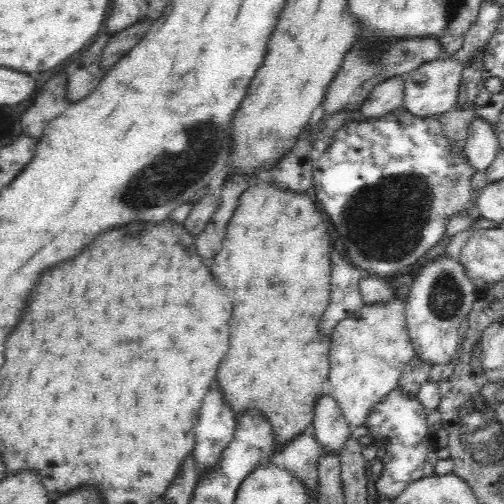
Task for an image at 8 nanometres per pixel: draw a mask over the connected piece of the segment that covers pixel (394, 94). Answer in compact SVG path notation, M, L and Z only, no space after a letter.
M394 76L376 84L359 110L366 119L382 116L404 102L405 76Z

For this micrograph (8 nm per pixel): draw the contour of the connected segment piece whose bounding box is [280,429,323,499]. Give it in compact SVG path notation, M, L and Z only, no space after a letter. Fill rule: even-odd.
M309 429L292 437L280 451L284 456L284 467L292 471L316 499L318 496L316 467L323 448L316 441L313 431Z

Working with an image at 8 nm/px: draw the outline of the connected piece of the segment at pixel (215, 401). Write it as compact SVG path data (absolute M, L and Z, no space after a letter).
M212 384L198 412L196 442L192 450L201 475L204 471L213 469L219 461L221 452L232 440L235 422L236 414L224 400L222 388L218 384Z

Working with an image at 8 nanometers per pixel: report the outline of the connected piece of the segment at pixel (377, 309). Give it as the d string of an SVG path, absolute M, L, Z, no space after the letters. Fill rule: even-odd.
M390 295L383 301L362 305L336 324L331 339L326 389L340 405L349 426L363 426L371 406L399 386L401 372L415 354L405 319L405 301Z

